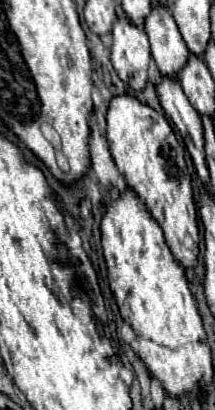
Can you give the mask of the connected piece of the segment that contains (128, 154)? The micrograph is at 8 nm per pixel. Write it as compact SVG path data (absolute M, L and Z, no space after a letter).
M130 94L114 96L106 112L106 136L112 158L122 172L126 184L142 198L148 212L164 230L166 244L184 268L192 268L198 258L198 222L196 204L192 198L192 180L184 162L184 150L176 140L164 114L158 114L148 104Z

